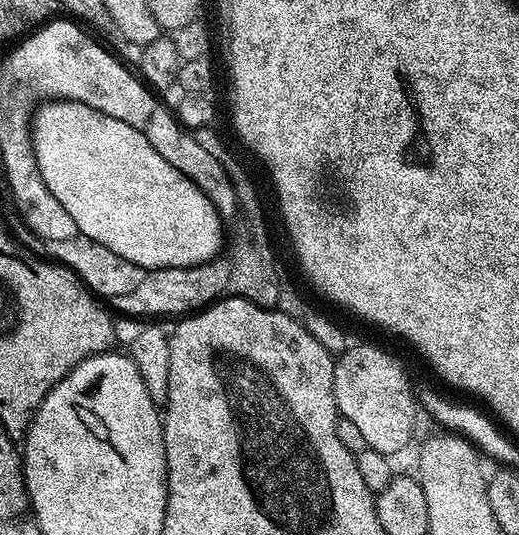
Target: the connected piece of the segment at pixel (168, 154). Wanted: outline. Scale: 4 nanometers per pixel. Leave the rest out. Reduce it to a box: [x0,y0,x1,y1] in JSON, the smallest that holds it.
[146,106,237,220]

